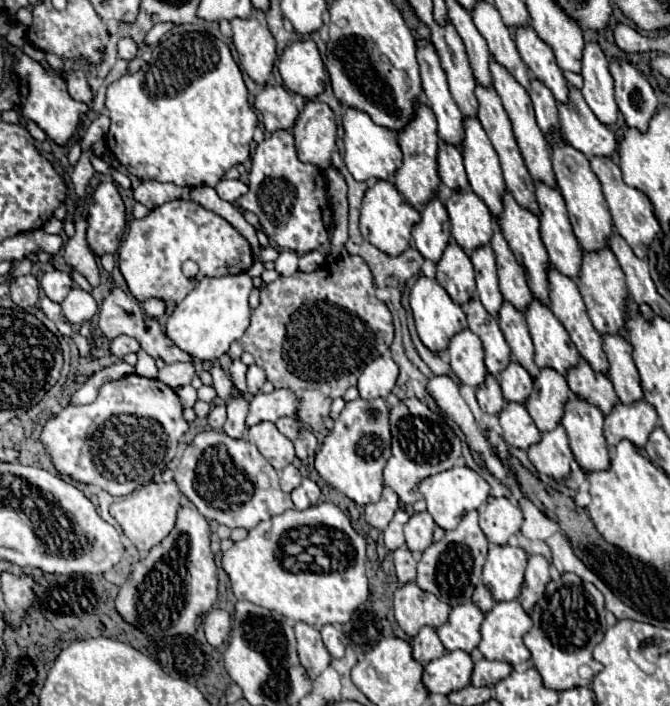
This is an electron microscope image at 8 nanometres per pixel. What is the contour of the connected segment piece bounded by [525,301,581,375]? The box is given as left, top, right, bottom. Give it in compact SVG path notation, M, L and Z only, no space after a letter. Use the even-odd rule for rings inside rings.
M533 301L525 313L529 335L535 345L535 365L539 369L551 367L561 375L579 365L579 351L569 339L561 321L551 313L549 307Z

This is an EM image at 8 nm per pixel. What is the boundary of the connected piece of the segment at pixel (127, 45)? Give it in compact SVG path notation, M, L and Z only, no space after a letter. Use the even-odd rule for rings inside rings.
M123 37L123 39L119 41L119 57L125 59L125 61L131 61L131 59L135 59L137 55L139 55L137 43L133 43L133 39L129 39L129 37Z

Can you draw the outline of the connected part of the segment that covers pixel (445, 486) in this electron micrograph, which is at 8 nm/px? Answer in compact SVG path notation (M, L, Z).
M453 467L453 469L447 469L443 473L431 475L429 479L425 479L419 485L419 491L423 493L423 497L427 501L427 511L431 513L431 517L435 519L435 523L441 529L445 529L445 531L455 529L459 525L461 517L467 511L477 509L489 497L489 485L487 485L487 481L481 475L477 475L475 471L471 471L469 467Z

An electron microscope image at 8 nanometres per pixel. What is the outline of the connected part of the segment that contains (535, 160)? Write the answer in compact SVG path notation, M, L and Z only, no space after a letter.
M491 61L491 73L493 73L493 87L497 91L497 95L501 97L503 101L503 107L513 123L513 133L515 133L515 139L519 143L519 149L521 149L521 155L525 159L525 165L533 177L533 181L539 181L539 183L545 183L549 187L555 187L557 189L557 181L555 181L555 173L551 169L551 149L549 149L549 143L545 139L545 135L541 135L541 129L537 127L537 121L535 121L535 115L533 115L533 103L527 95L527 91L513 79L513 75L509 75L509 71L505 71L505 67L501 67L497 61Z

